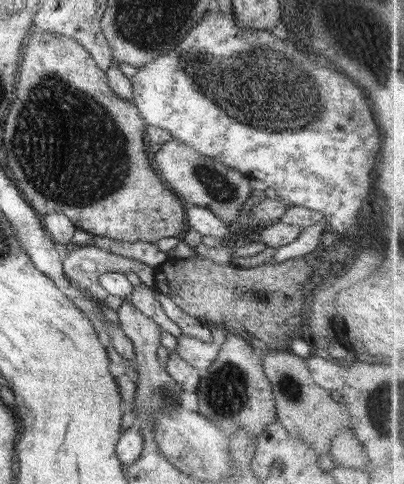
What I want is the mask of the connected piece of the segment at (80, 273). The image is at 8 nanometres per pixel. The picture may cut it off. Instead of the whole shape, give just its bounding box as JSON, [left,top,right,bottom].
[63,246,155,302]

